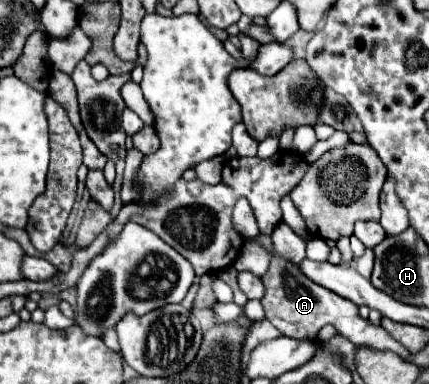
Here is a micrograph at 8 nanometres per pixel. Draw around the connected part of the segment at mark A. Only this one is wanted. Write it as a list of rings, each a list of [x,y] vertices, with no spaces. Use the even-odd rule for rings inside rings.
[[[259,233],[253,241],[257,241],[271,255],[271,265],[269,265],[267,273],[261,277],[263,285],[265,285],[265,297],[261,299],[261,303],[265,307],[267,319],[281,331],[281,335],[287,335],[293,339],[305,339],[305,337],[317,335],[327,323],[331,323],[337,327],[337,331],[343,337],[347,337],[355,345],[373,345],[373,349],[391,349],[397,355],[401,355],[403,359],[411,357],[409,351],[405,351],[403,345],[399,345],[393,337],[389,337],[389,333],[385,333],[383,327],[375,327],[367,319],[361,319],[357,305],[353,305],[349,299],[333,293],[333,291],[323,289],[321,285],[313,283],[309,277],[305,277],[301,273],[297,263],[291,263],[289,259],[277,255],[273,251],[273,243],[271,243],[269,235]]]

